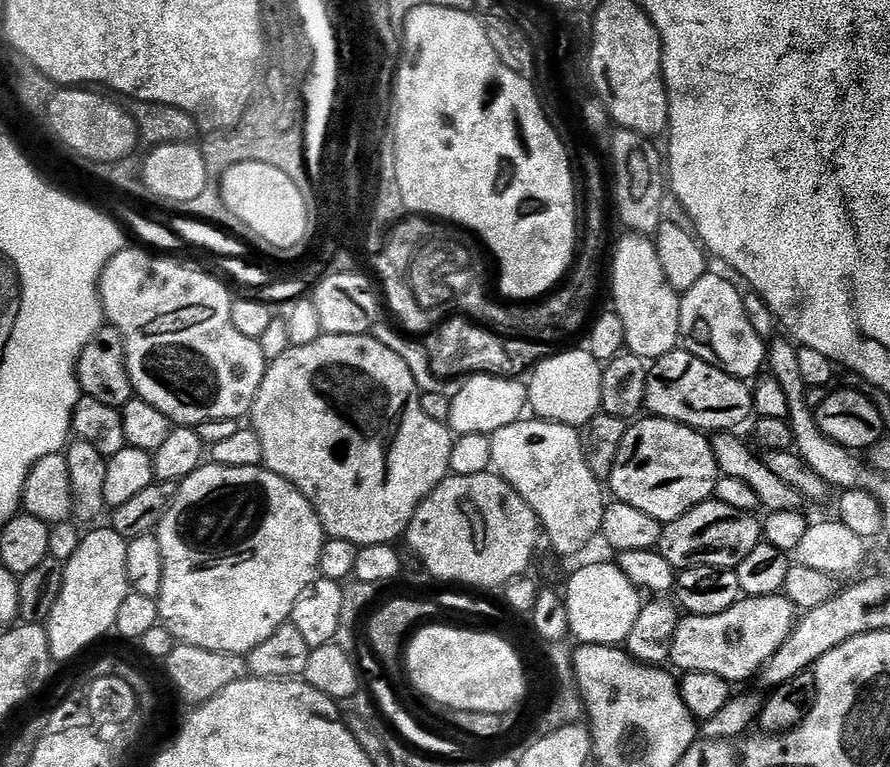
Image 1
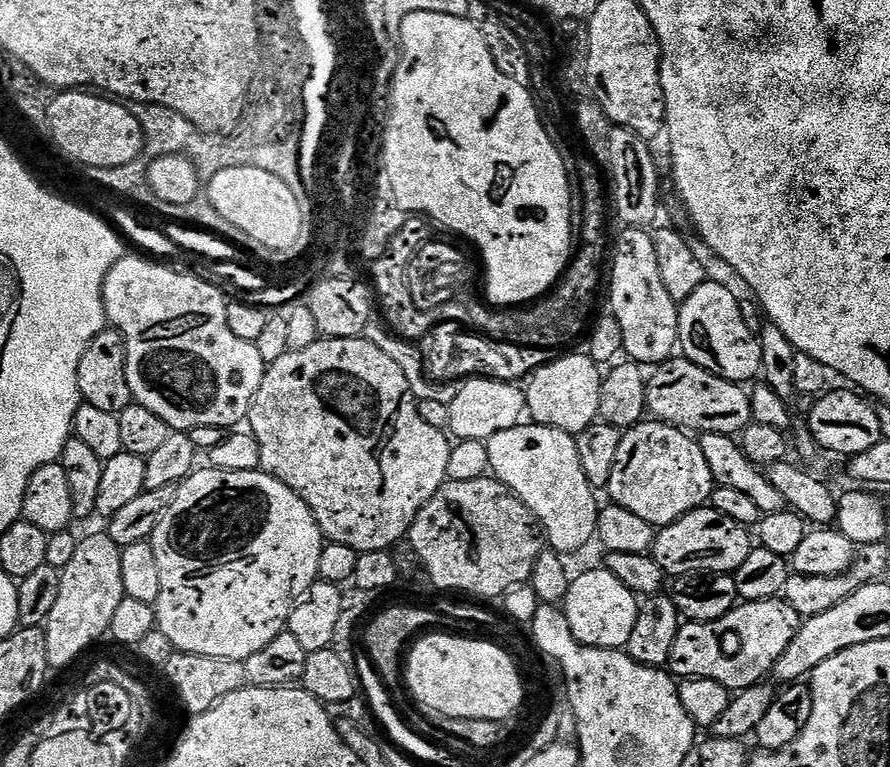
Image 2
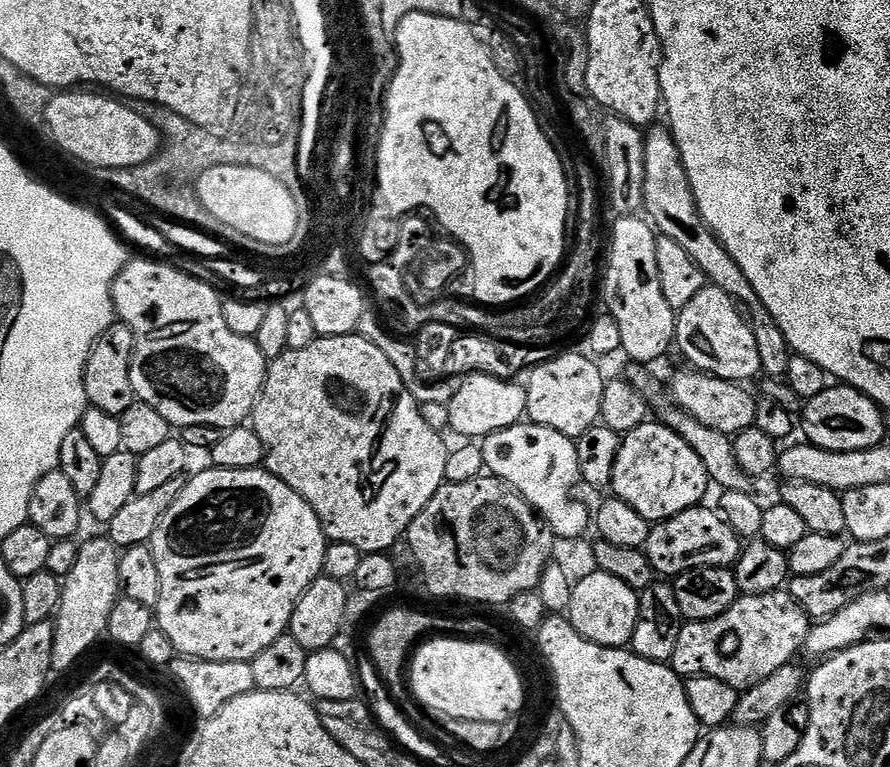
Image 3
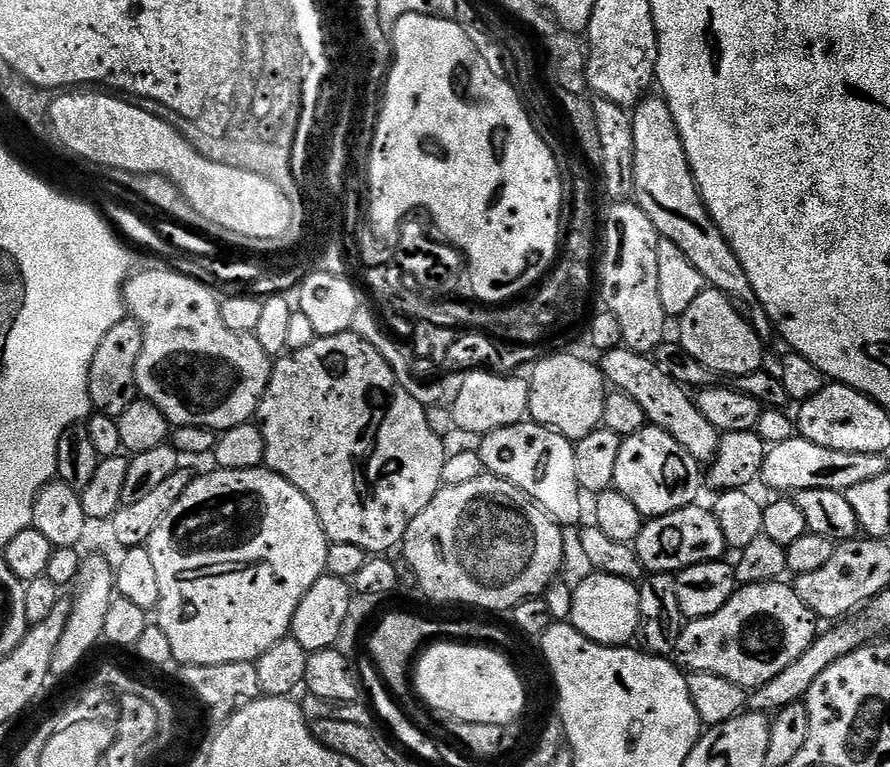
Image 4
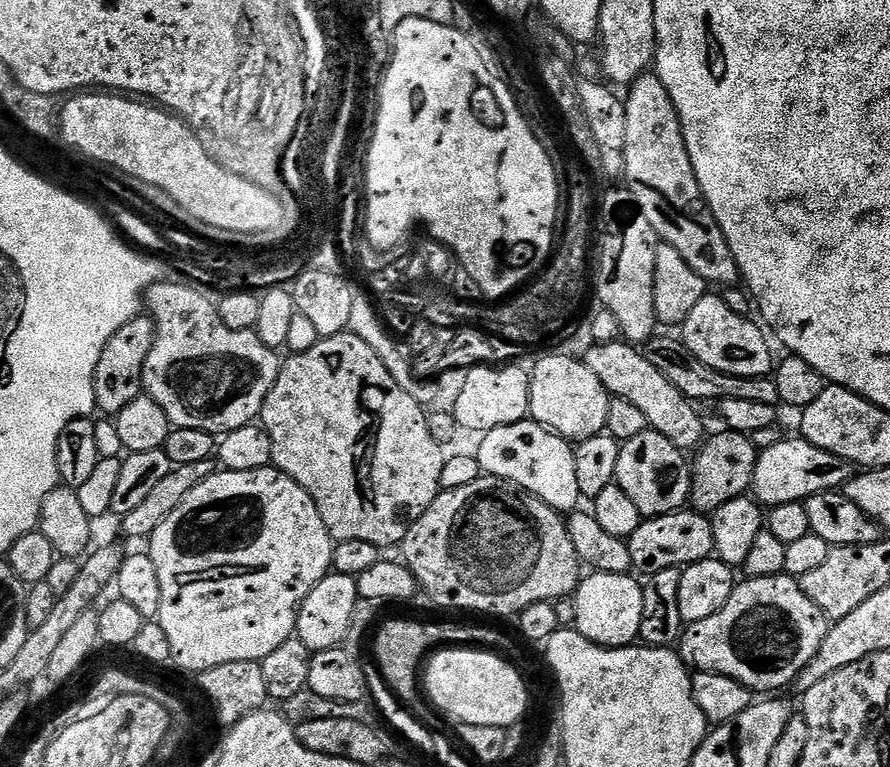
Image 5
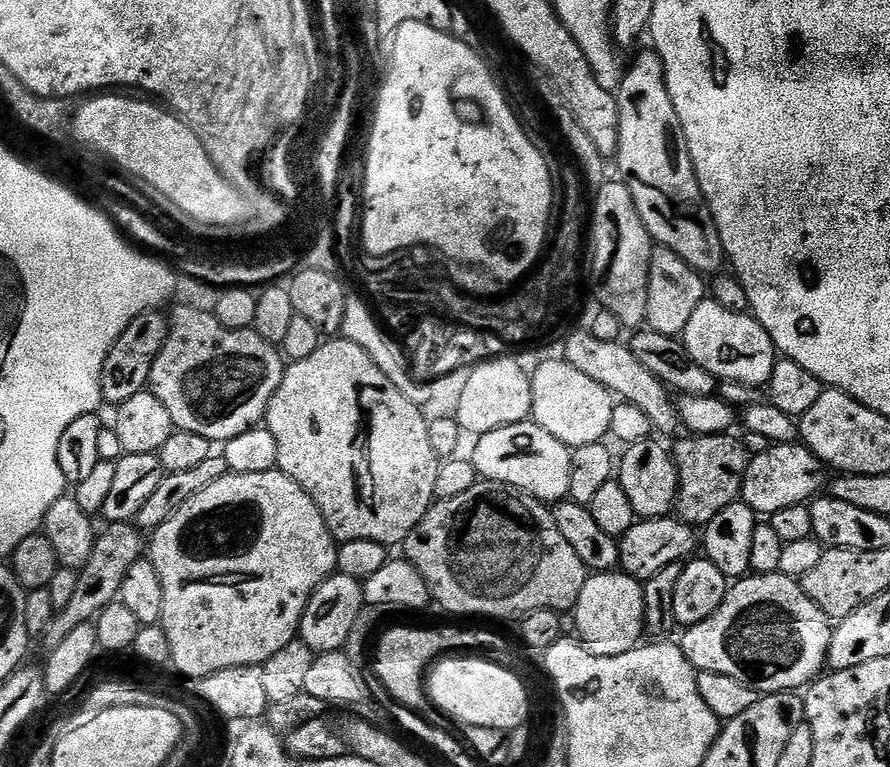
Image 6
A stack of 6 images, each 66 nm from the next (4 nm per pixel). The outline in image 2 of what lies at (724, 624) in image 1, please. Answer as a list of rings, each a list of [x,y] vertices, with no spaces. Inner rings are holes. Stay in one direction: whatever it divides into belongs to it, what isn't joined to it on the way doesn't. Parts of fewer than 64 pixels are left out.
[[[773,598],[770,600],[749,600],[747,602],[737,603],[736,607],[726,613],[722,618],[711,620],[705,624],[685,623],[678,630],[674,638],[674,646],[670,650],[666,668],[673,677],[691,678],[701,676],[710,678],[729,690],[739,690],[749,688],[755,684],[761,683],[764,676],[773,671],[776,667],[778,658],[790,646],[794,634],[800,629],[802,617],[787,604],[783,598]]]

